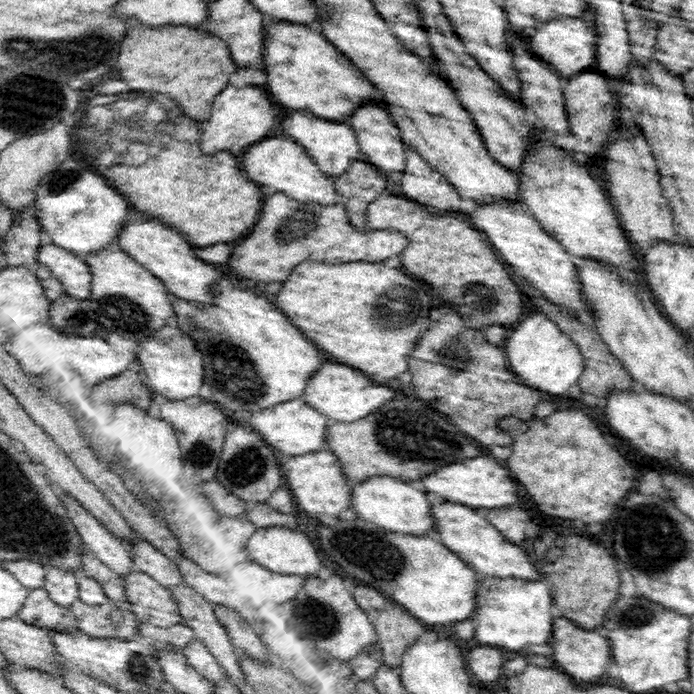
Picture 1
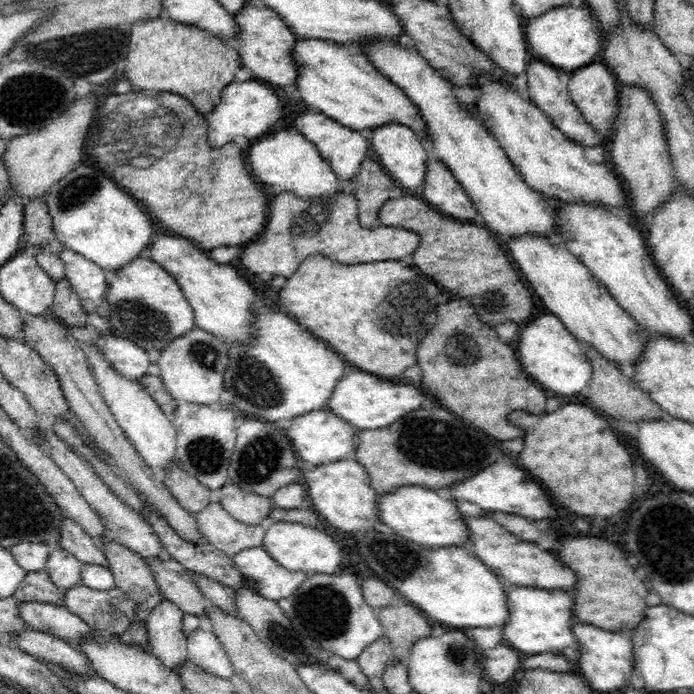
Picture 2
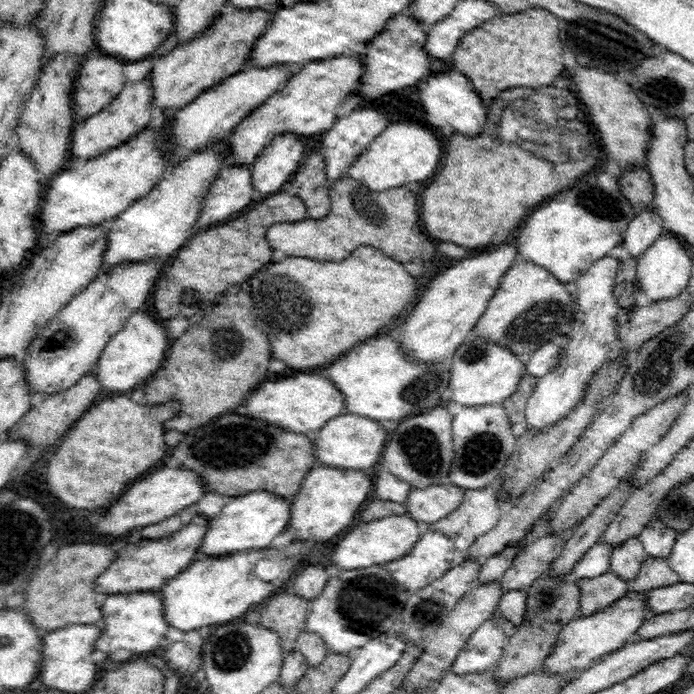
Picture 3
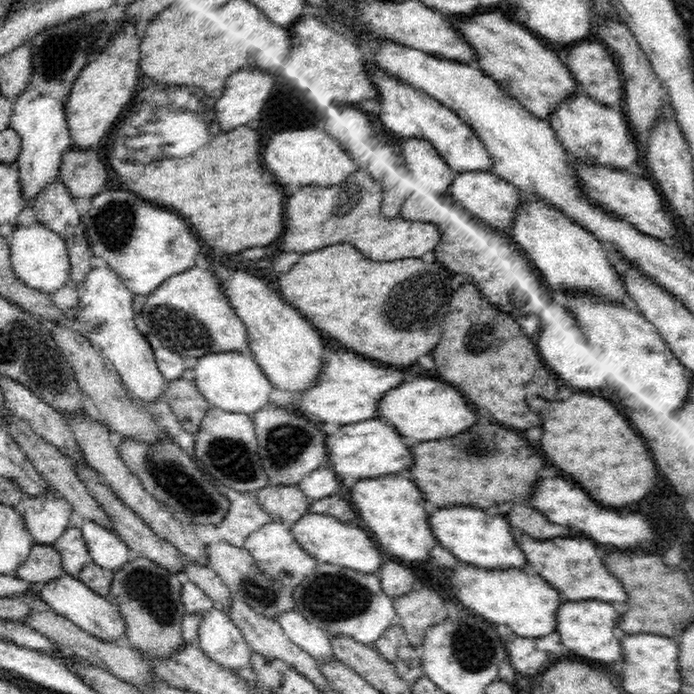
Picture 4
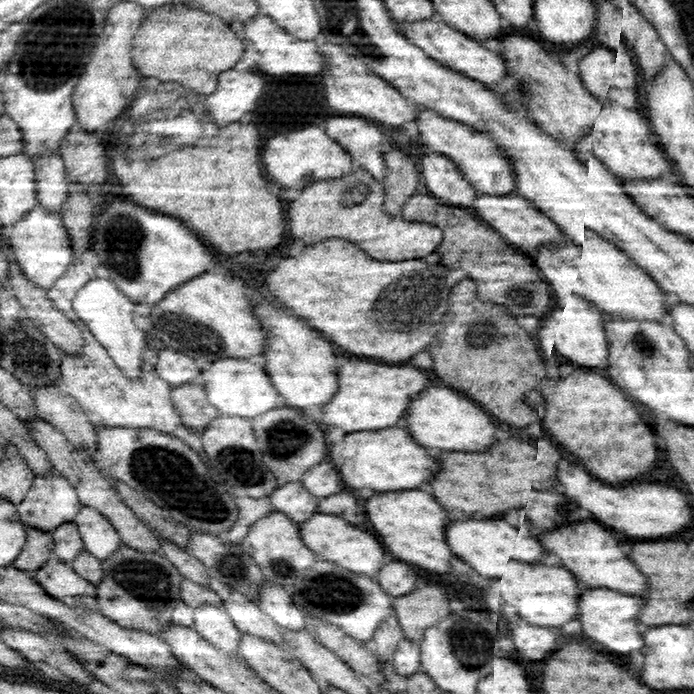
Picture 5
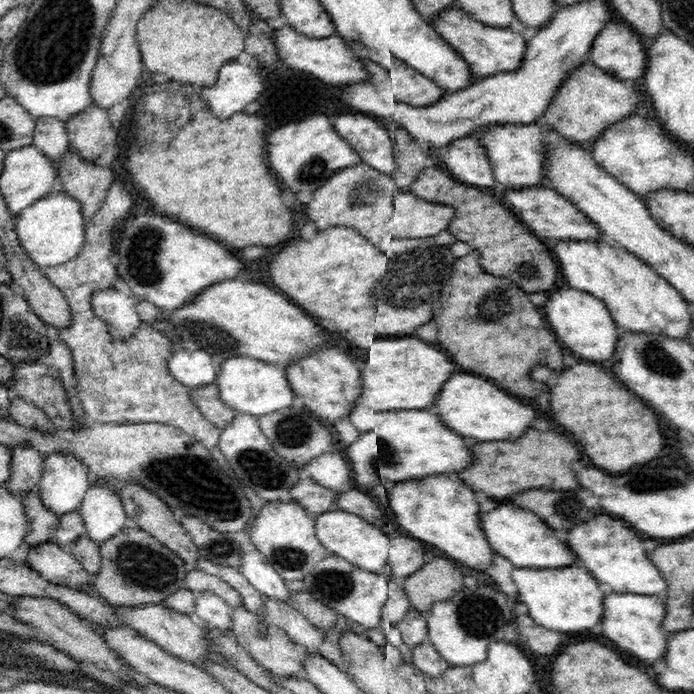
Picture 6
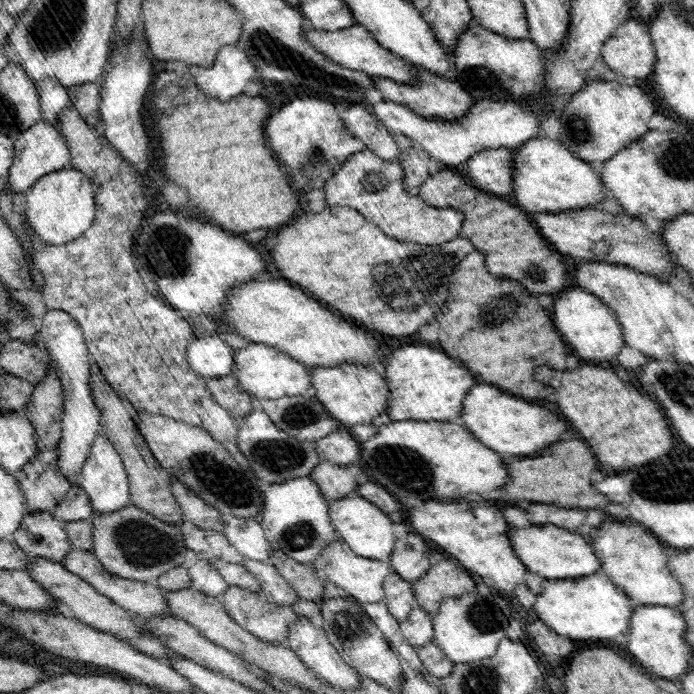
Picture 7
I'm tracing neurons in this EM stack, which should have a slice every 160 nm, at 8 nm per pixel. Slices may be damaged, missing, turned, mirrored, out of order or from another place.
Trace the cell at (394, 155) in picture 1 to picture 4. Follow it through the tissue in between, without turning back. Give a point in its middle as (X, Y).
(427, 170)

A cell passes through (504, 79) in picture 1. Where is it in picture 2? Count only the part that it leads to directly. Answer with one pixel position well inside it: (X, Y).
(483, 9)

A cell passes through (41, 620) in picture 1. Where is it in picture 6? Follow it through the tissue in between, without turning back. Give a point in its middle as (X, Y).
(42, 523)

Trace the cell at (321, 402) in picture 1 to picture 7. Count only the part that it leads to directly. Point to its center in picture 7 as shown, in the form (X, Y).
(511, 427)

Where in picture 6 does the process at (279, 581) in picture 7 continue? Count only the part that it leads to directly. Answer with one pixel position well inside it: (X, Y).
(282, 614)

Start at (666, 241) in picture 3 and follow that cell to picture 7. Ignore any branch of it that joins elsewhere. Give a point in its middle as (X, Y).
(61, 207)

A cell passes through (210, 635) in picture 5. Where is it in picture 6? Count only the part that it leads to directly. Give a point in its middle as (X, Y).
(210, 609)

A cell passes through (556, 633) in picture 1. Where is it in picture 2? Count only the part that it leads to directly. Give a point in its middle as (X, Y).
(607, 658)

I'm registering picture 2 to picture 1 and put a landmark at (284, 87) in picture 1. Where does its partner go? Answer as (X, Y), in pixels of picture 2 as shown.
(287, 91)

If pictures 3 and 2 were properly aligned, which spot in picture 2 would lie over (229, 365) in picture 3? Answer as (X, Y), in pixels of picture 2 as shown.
(464, 365)

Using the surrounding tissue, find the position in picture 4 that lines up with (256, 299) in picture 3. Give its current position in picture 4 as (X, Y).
(442, 303)

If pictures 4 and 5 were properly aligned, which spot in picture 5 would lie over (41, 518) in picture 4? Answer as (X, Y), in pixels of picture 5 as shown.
(35, 523)

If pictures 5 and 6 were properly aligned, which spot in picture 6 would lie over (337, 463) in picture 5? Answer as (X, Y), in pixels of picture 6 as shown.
(338, 463)

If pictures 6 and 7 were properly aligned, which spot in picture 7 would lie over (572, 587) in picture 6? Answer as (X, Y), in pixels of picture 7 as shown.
(572, 596)

